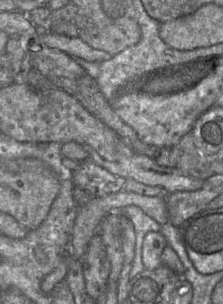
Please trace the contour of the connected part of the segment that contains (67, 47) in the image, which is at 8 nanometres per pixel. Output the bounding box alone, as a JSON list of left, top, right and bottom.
[39,31,111,62]

